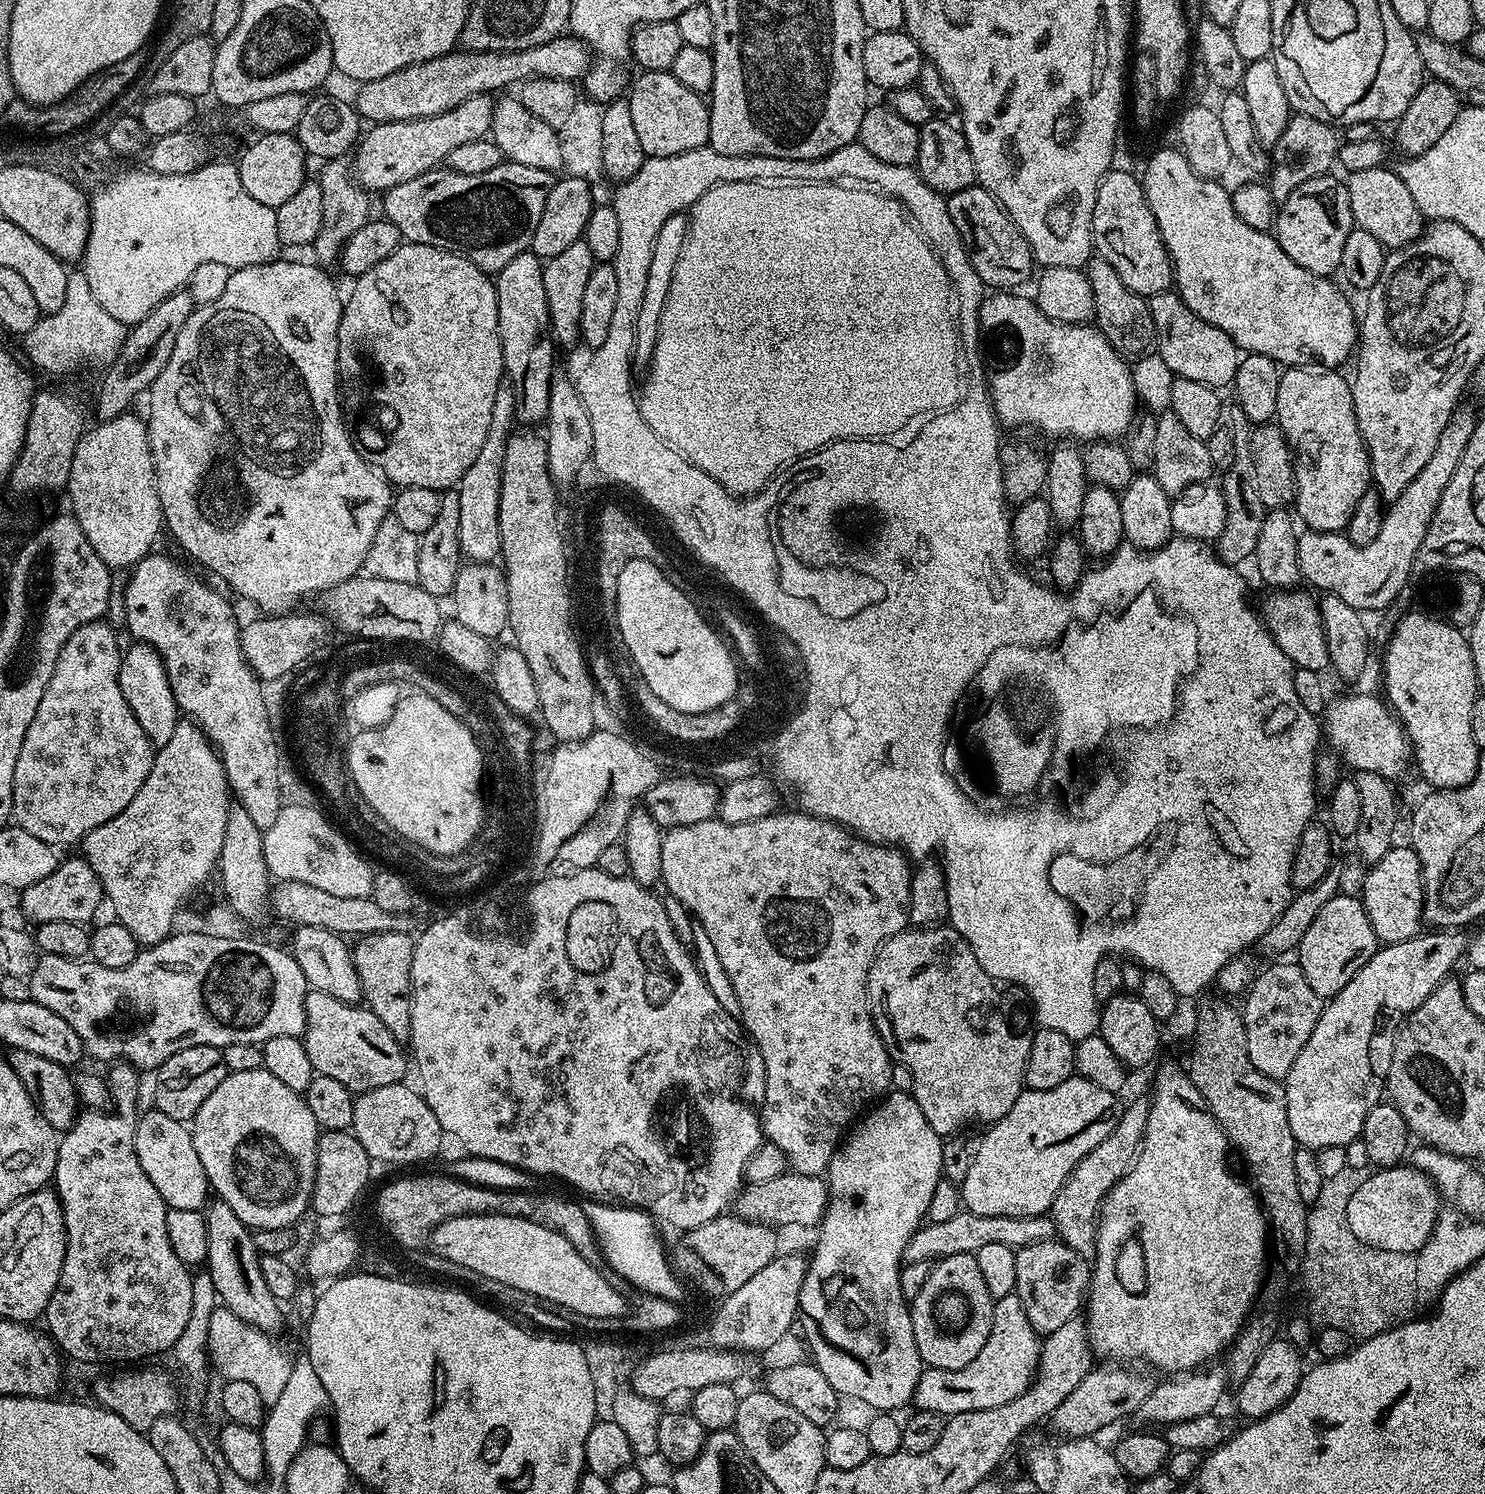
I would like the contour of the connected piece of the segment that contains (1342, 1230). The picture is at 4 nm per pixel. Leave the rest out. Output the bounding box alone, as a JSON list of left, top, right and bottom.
[1301,1167,1416,1340]

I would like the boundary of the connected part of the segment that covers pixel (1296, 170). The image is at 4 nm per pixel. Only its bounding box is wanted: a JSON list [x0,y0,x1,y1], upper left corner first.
[1270,115,1342,202]

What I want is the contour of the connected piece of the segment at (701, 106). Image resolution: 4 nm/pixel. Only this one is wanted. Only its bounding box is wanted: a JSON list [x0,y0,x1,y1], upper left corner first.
[626,71,710,157]

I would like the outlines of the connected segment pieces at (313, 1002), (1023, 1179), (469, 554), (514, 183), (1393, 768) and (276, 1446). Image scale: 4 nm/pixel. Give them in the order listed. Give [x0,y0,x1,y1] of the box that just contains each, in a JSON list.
[[302,990,410,1094],[962,1074,1122,1216],[458,386,516,562],[383,162,554,274],[1322,696,1414,782],[259,1355,329,1478]]

